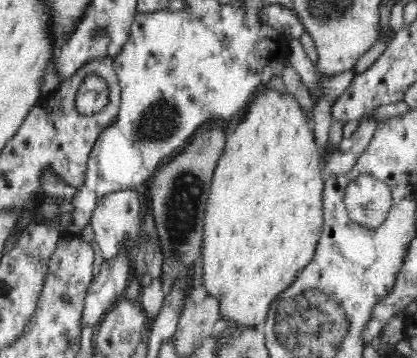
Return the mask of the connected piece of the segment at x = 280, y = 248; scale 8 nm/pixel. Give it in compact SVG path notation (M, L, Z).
M265 88L249 103L248 110L245 111L242 120L227 131L226 143L215 167L209 196L206 202L204 214L204 227L202 232L202 258L203 274L202 281L208 296L218 300L218 311L220 316L227 318L227 322L237 324L237 326L247 326L247 328L257 328L263 326L268 315L271 314L272 304L278 296L291 286L297 275L311 263L316 244L321 238L322 231L322 202L321 193L324 182L321 180L321 155L320 147L315 140L312 120L309 120L306 112L300 107L300 104L288 92L278 93L274 89Z

